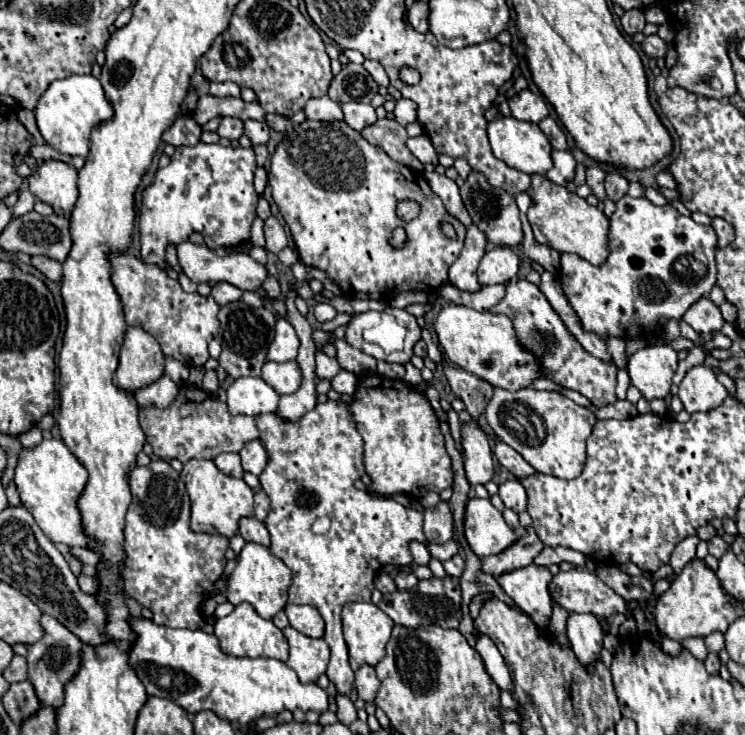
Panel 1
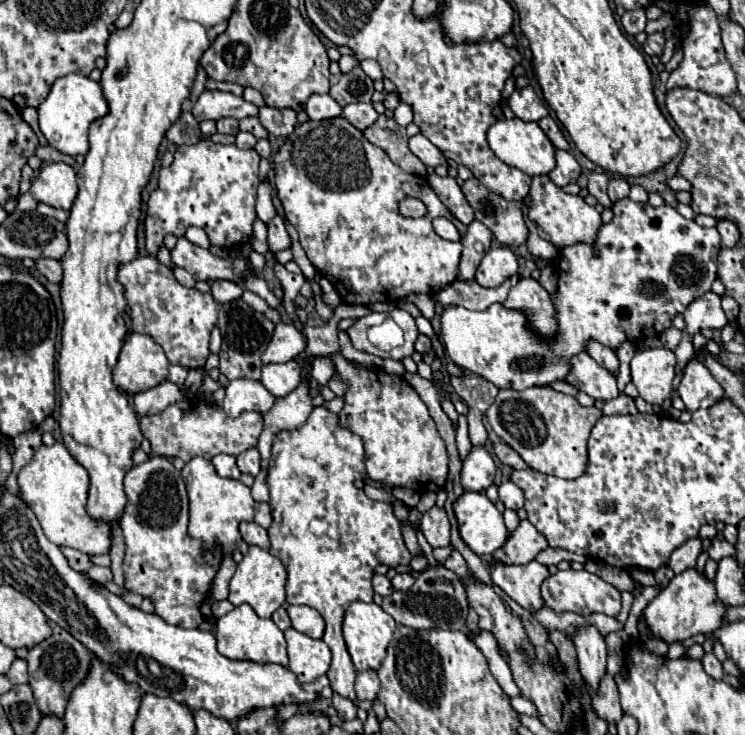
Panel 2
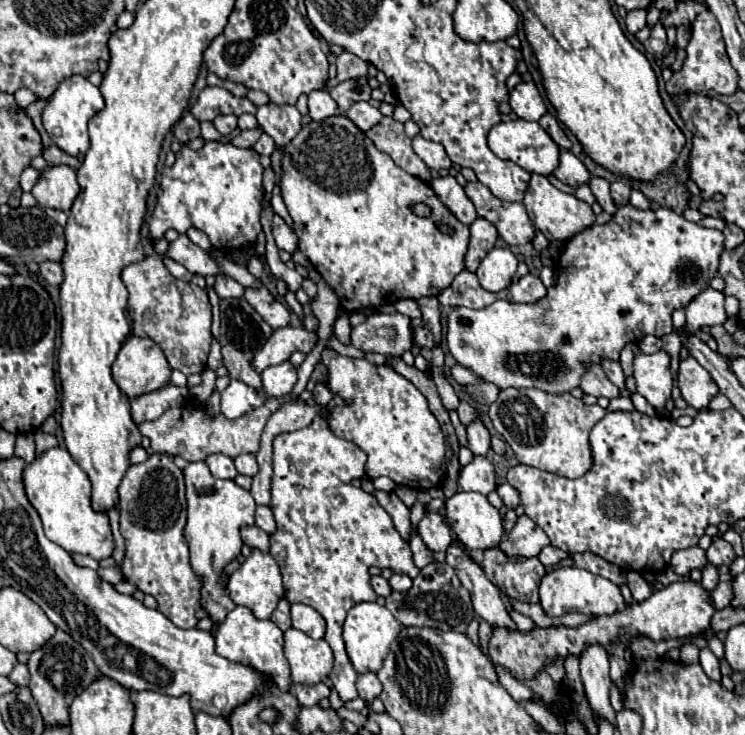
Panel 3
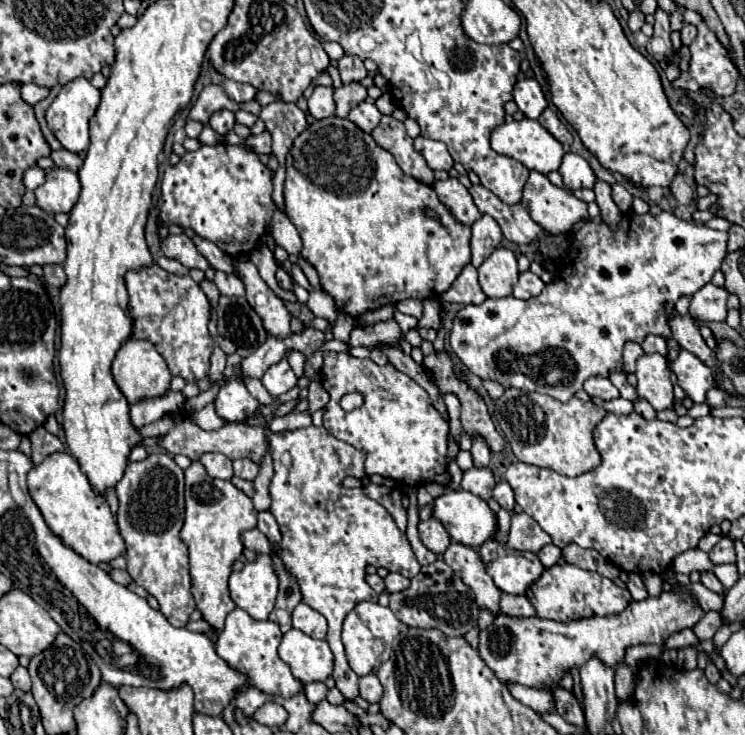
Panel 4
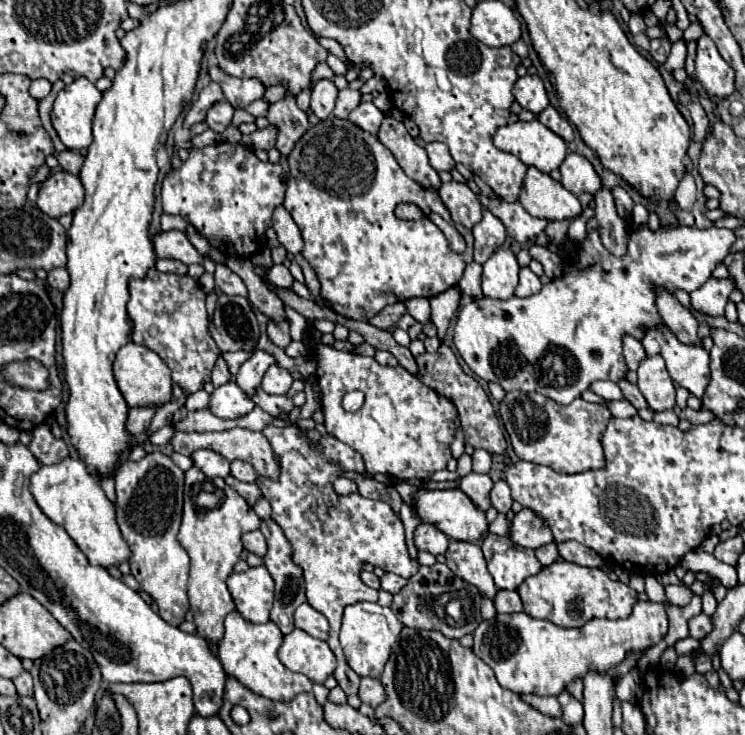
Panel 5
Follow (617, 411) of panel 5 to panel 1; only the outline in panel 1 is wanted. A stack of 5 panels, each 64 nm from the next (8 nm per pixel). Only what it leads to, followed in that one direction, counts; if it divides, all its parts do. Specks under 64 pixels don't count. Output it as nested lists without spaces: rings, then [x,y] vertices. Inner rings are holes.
[[[616,400],[616,402],[606,404],[606,406],[596,410],[598,418],[618,418],[618,420],[622,420],[622,418],[632,418],[636,414],[638,414],[636,406],[628,400]]]

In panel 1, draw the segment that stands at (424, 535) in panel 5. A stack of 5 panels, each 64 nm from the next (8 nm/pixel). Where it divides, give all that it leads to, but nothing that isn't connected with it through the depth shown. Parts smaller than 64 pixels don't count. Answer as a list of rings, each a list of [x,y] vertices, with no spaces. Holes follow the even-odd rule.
[[[446,502],[424,510],[424,536],[428,544],[444,544],[452,538],[452,512]]]

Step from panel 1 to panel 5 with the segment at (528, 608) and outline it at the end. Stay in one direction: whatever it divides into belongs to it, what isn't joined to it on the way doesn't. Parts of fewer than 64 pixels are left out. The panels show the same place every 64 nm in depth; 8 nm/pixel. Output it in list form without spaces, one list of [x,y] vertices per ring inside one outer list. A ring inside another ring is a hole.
[[[486,534],[482,552],[496,588],[516,590],[528,576],[534,576],[542,568],[534,550],[514,546],[508,536]]]

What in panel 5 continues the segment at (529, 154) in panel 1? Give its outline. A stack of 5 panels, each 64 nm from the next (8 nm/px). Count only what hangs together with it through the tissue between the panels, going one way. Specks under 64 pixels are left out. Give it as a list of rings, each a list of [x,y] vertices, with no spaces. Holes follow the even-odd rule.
[[[536,118],[532,122],[518,120],[498,128],[494,144],[496,148],[518,156],[526,166],[536,166],[546,174],[560,168],[568,154],[566,142]]]

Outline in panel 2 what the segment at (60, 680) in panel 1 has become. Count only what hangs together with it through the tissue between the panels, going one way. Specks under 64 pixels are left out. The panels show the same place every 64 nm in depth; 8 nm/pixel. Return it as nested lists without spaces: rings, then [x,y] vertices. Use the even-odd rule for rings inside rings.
[[[48,622],[52,626],[52,636],[46,638],[44,642],[40,642],[38,646],[34,646],[28,652],[28,674],[30,674],[30,688],[34,692],[36,704],[40,708],[40,712],[52,712],[52,716],[64,716],[64,708],[68,704],[68,696],[72,694],[72,688],[80,686],[84,682],[84,676],[88,674],[90,668],[90,658],[92,652],[80,644],[72,634],[68,634],[66,630],[62,630],[58,624]]]

